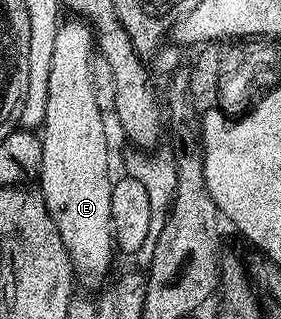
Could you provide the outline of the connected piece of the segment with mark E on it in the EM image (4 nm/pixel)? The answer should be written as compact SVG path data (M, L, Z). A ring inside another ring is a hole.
M62 20L58 24L55 51L51 51L45 124L39 133L43 147L39 188L47 203L47 211L59 227L76 276L101 277L108 271L115 254L111 215L114 178L109 177L106 118L99 103L95 103L91 79L95 33L84 20L75 20L79 21Z

